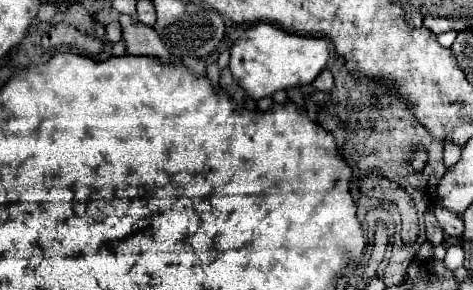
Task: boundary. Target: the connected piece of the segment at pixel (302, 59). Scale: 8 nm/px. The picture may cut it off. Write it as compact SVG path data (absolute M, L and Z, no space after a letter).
M258 22L238 38L230 50L230 72L234 80L254 98L272 96L276 90L284 90L298 84L310 84L326 66L330 56L328 40L314 36L296 36L286 30Z

